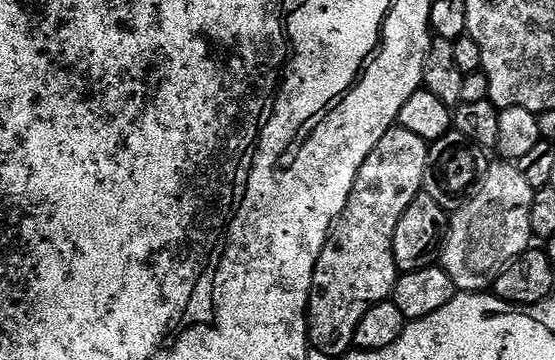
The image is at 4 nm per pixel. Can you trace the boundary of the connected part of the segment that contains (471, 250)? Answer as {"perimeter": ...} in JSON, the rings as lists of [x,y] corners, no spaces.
{"perimeter":[[[497,161],[481,172],[472,194],[453,212],[444,235],[440,266],[452,277],[455,288],[462,293],[486,293],[493,288],[500,273],[523,251],[531,246],[530,210],[535,190],[524,181],[523,174],[513,162]]]}

